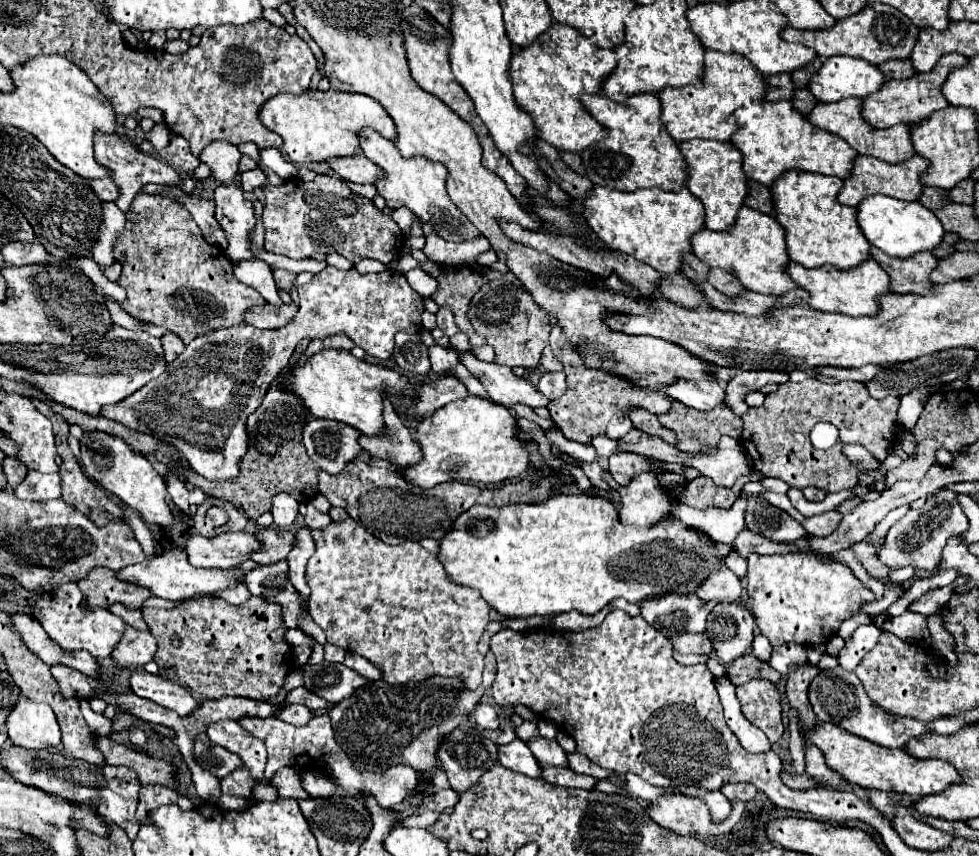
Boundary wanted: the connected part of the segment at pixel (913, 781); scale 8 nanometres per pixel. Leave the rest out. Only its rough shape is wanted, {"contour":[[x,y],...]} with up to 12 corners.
{"contour":[[830,722],[804,730],[862,788],[928,796],[960,782],[942,760],[876,746]]}

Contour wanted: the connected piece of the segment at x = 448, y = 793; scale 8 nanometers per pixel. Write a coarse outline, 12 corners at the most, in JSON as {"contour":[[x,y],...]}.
{"contour":[[450,788],[434,794],[432,810],[440,814],[448,806],[456,806],[458,794]]}

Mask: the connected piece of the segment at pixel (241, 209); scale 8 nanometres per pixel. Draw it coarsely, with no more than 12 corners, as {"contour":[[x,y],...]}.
{"contour":[[238,186],[214,190],[216,220],[228,236],[226,258],[254,258],[252,202]]}

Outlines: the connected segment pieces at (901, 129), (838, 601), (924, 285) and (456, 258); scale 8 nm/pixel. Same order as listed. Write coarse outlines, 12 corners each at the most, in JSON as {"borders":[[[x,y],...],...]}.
{"borders":[[[860,98],[818,102],[806,116],[858,154],[898,164],[914,156],[908,124],[878,130]],[[748,554],[746,590],[774,648],[826,642],[874,600],[846,564]],[[870,248],[894,294],[930,292],[930,252],[890,258]],[[426,236],[424,254],[436,264],[474,268],[490,248],[484,236],[456,244]]]}

